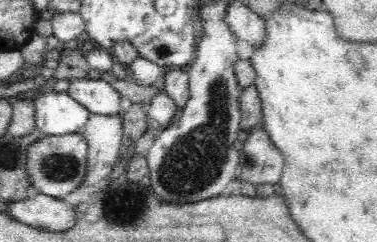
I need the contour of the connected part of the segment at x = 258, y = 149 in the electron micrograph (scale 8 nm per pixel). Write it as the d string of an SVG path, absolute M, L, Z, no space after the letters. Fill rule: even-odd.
M260 126L250 131L240 151L236 180L255 186L278 186L284 167L284 156Z

